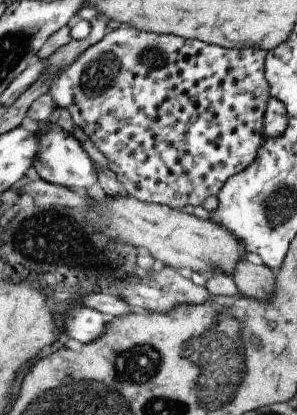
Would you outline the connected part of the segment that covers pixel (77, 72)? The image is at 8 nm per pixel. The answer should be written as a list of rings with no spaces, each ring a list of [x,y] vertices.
[[[121,25],[84,51],[65,71],[58,72],[51,81],[50,94],[57,106],[69,110],[74,125],[83,129],[93,145],[105,155],[105,159],[110,163],[109,168],[116,175],[124,193],[144,202],[168,205],[173,209],[187,205],[195,207],[202,205],[207,198],[216,196],[232,175],[249,167],[264,142],[264,113],[270,98],[270,89],[264,74],[265,58],[266,51],[258,47],[224,48],[217,44],[197,39],[188,40],[171,34],[143,31],[139,33],[137,28]]]

